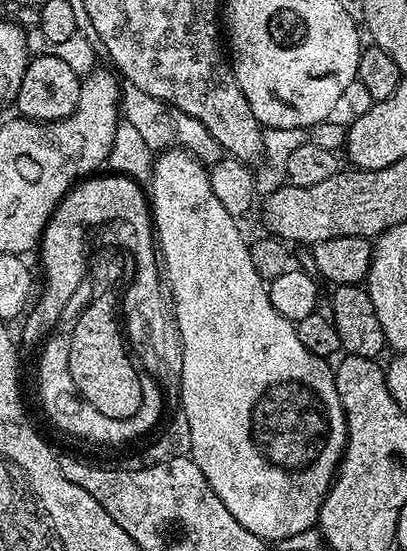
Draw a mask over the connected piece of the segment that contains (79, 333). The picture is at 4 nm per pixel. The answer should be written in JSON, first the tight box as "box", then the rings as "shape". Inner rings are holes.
{"box":[68,287,142,417],"shape":[[[116,287],[106,288],[106,293],[99,290],[95,292],[92,300],[86,305],[85,311],[78,317],[77,324],[74,325],[68,335],[70,341],[70,377],[74,377],[74,385],[78,393],[98,413],[103,413],[106,417],[137,417],[141,414],[142,405],[142,385],[140,384],[141,372],[130,354],[129,344],[126,342],[125,332],[122,330],[122,319],[118,314],[118,291]]]}

